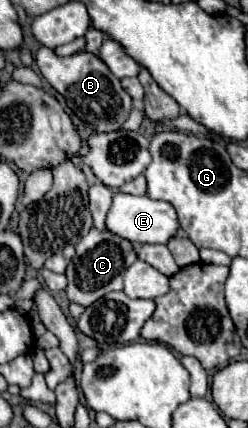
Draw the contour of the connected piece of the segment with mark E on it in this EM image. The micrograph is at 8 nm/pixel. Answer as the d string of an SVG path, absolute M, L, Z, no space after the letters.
M115 192L113 204L105 218L105 226L109 232L137 244L167 244L167 240L175 236L179 222L177 222L177 212L169 202L151 200L149 196L133 196L133 194Z

